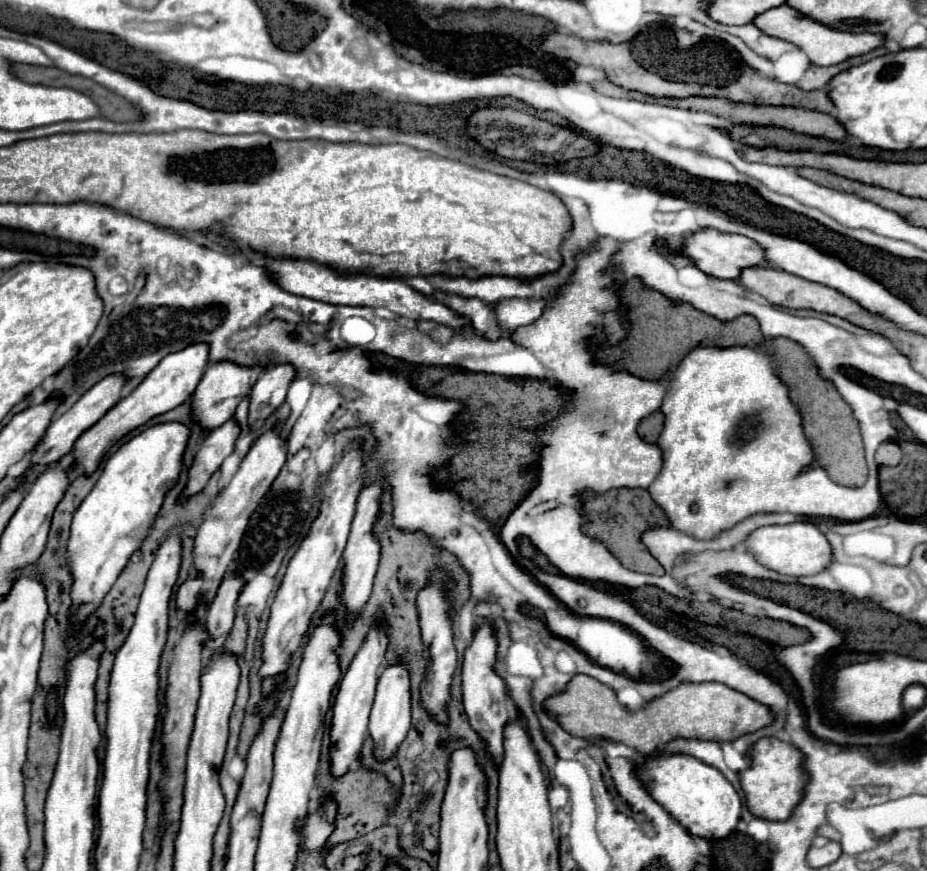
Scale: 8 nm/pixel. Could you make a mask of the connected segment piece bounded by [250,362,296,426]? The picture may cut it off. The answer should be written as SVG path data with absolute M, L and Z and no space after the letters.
M288 362L268 366L250 392L250 424L268 418L286 398L296 376L296 368Z

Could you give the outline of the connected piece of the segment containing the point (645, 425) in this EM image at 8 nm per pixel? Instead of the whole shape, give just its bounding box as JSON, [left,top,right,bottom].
[638,412,664,442]

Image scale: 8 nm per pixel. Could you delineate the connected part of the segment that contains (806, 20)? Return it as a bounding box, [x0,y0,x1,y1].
[754,6,886,66]

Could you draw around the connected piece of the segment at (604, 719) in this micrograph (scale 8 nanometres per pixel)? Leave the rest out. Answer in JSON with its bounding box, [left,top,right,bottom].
[544,674,774,758]

